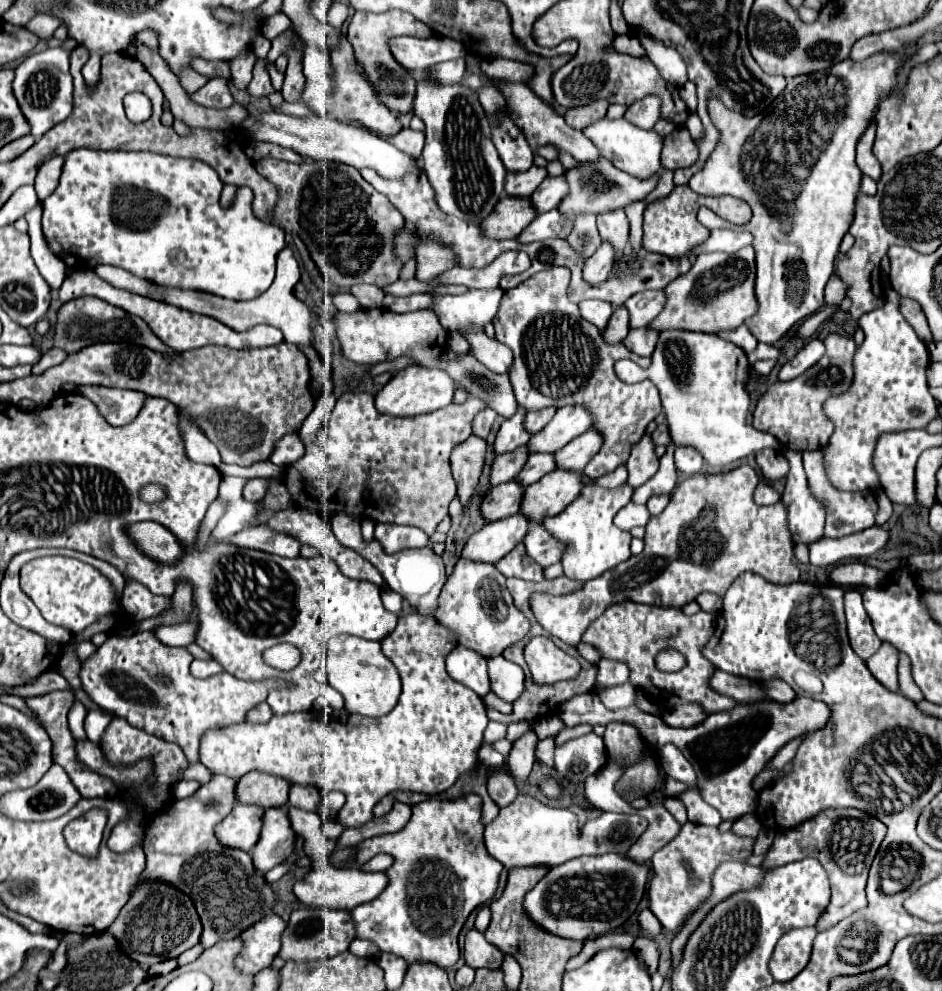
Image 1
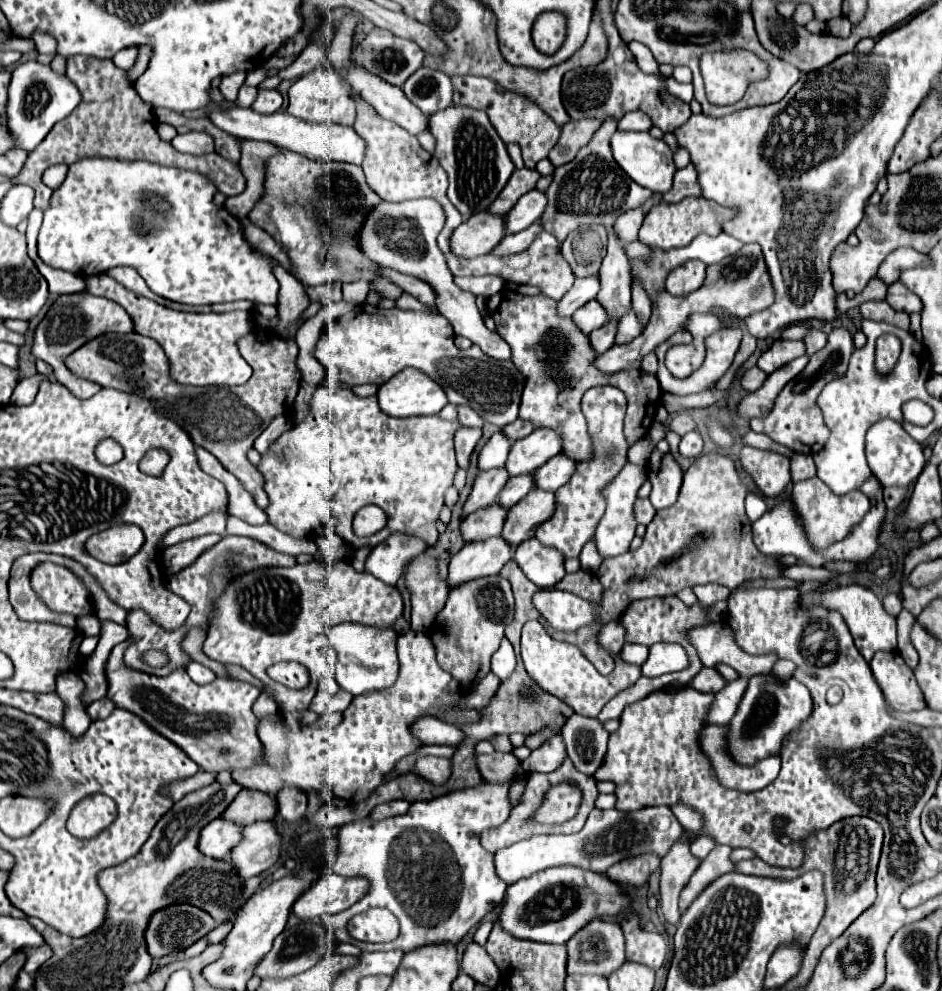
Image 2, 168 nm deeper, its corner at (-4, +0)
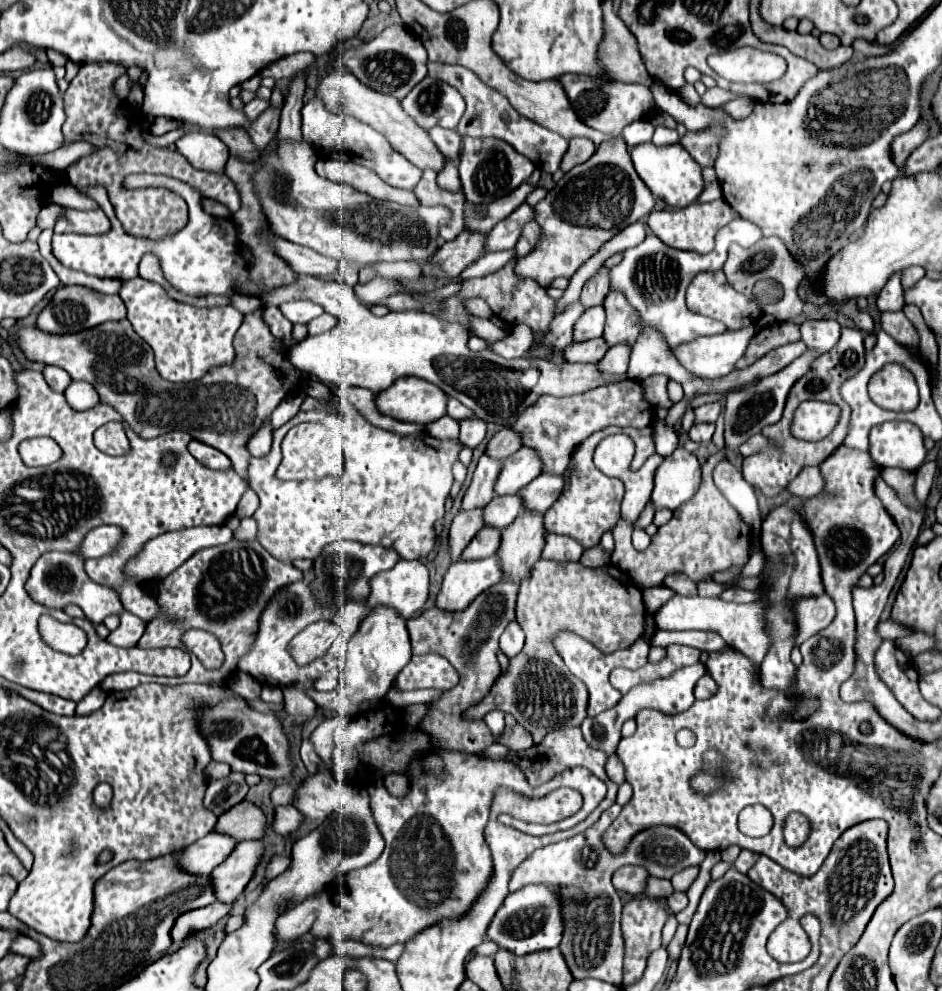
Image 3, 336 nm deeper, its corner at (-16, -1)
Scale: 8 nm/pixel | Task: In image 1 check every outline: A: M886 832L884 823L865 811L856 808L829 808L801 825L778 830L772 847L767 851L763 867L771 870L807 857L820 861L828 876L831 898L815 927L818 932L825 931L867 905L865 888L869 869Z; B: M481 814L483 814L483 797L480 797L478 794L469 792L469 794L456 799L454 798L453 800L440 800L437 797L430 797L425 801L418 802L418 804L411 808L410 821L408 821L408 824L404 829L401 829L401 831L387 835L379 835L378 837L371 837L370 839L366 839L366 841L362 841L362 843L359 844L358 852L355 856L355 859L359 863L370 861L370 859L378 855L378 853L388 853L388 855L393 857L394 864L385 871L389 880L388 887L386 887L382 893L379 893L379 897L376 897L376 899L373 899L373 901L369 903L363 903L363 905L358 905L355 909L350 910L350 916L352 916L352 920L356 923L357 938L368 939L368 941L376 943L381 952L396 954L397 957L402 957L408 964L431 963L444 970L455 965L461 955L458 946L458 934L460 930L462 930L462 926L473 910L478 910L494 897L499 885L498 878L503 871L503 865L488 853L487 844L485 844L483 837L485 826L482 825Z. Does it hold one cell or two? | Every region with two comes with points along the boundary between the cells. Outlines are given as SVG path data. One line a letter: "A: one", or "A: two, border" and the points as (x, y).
A: one
B: one

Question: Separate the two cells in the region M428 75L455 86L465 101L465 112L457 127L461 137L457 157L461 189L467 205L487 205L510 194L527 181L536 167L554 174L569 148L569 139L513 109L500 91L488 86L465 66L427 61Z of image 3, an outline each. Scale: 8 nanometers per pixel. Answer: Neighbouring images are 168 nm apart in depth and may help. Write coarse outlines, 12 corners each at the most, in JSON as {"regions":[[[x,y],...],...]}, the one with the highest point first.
{"regions":[[[427,61],[465,101],[463,135],[493,136],[548,174],[569,139],[513,109],[465,66]],[[463,135],[467,205],[487,205],[537,167],[508,142]]]}

